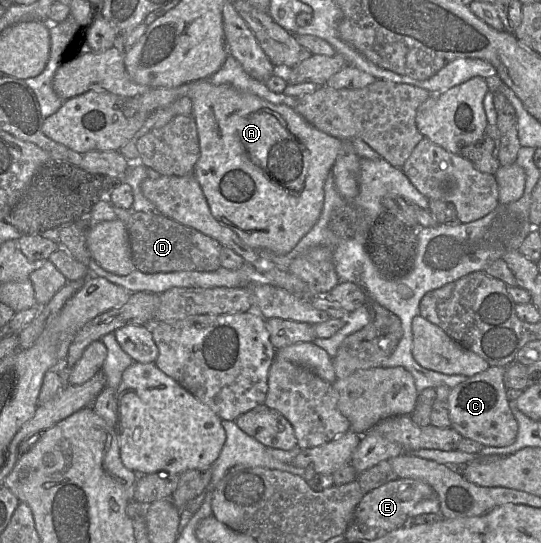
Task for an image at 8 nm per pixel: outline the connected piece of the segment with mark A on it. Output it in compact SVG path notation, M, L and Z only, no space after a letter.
M210 78L173 88L152 88L142 95L132 97L129 107L134 108L136 113L152 113L172 105L182 97L189 97L192 101L192 116L200 145L200 157L194 175L212 215L258 252L269 251L276 255L289 253L320 217L324 202L324 182L343 141L316 129L288 105L273 104L229 84L214 85Z

